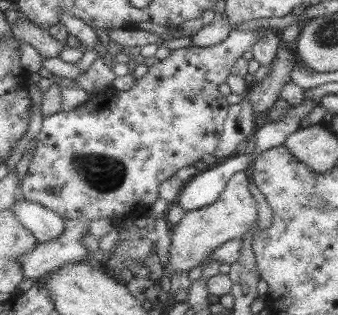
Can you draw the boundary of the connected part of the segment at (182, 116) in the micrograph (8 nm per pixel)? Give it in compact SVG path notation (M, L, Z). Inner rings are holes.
M254 28L251 31L231 29L226 39L216 45L210 47L192 45L190 47L172 50L172 53L170 53L166 59L154 61L152 65L147 67L147 72L139 79L136 79L134 85L129 90L118 91L111 86L106 90L92 93L83 104L80 104L74 109L60 111L42 117L41 128L36 136L34 155L29 161L29 165L22 180L19 181L21 183L19 191L22 199L34 201L42 205L45 209L50 209L53 213L62 217L64 221L68 219L81 219L82 221L89 222L91 220L99 220L100 218L110 218L114 223L118 223L119 221L145 214L148 206L152 205L155 199L158 199L158 185L160 185L162 181L173 177L174 173L181 167L186 167L186 165L194 166L196 161L202 161L202 155L207 153L213 155L216 146L218 146L218 140L220 140L222 122L226 117L226 111L229 106L226 102L226 98L223 98L218 92L218 84L224 83L226 77L229 76L229 68L232 67L233 62L240 58L244 51L250 51L250 46L258 40L256 34L258 34L260 30L264 32L264 30L268 30L268 28Z

